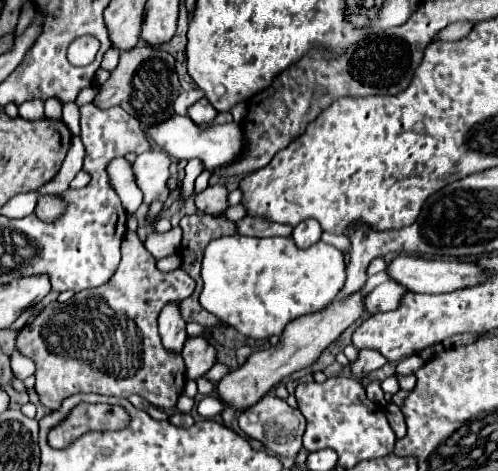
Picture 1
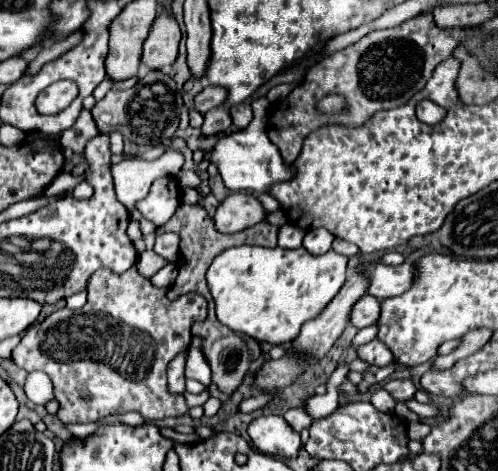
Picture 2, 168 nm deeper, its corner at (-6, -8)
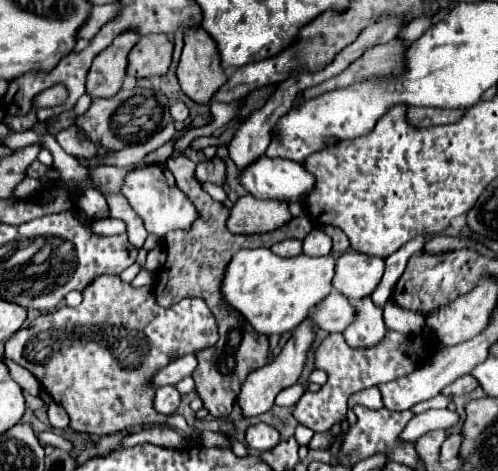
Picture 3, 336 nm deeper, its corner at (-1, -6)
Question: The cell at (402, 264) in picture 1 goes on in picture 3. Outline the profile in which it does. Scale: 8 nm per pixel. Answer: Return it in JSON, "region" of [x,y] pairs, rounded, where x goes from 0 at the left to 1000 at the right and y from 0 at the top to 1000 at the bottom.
{"region":[[[713,531],[689,535],[673,556],[673,590],[669,611],[697,633],[729,633],[741,628],[773,573],[773,552],[721,539]]]}

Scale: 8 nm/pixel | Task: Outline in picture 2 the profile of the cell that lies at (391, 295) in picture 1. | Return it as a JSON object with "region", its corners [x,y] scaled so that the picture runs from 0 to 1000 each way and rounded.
{"region":[[[735,624],[711,645],[703,667],[703,688],[715,696],[735,696],[755,688],[759,671],[763,671],[763,637],[755,637],[755,628]]]}

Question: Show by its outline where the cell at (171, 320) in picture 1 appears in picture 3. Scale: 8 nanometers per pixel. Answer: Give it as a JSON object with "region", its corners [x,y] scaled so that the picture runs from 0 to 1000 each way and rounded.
{"region":[[[331,820],[331,824],[319,824],[311,832],[311,845],[307,845],[307,866],[319,875],[319,879],[347,879],[355,870],[363,854],[363,841],[359,832],[351,828],[351,820]]]}

